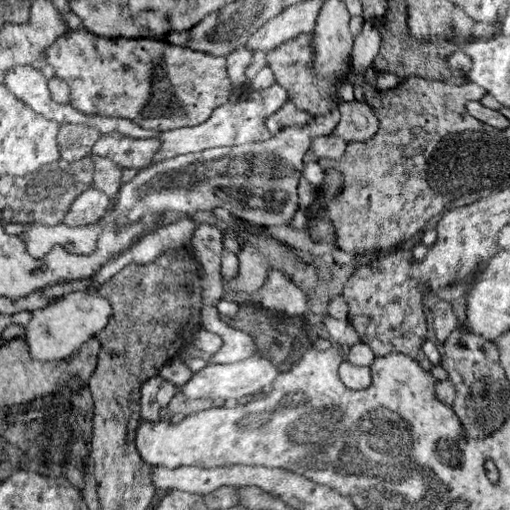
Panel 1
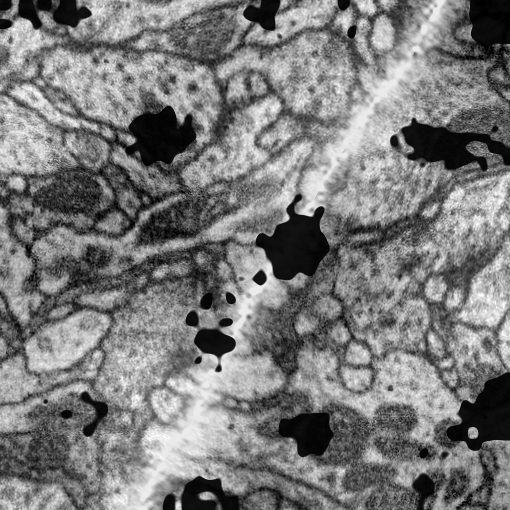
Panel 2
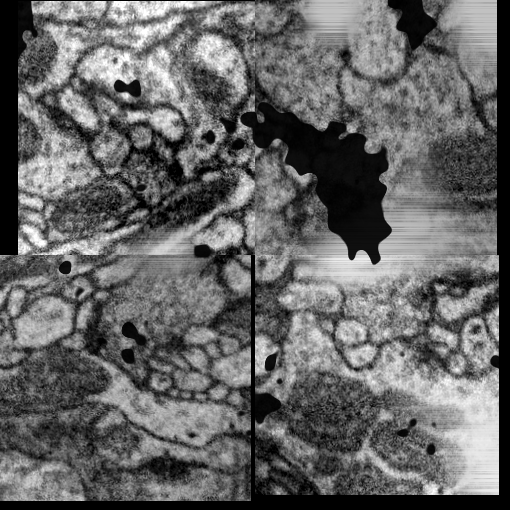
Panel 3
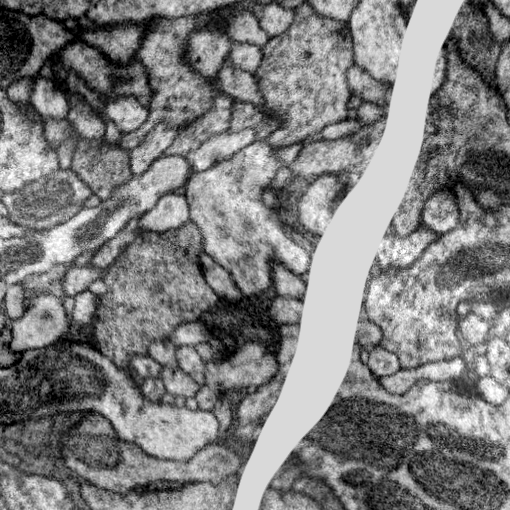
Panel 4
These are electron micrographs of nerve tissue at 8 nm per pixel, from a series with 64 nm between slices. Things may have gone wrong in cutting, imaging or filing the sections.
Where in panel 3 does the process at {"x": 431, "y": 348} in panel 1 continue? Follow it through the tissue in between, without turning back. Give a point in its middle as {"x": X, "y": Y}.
{"x": 440, "y": 334}

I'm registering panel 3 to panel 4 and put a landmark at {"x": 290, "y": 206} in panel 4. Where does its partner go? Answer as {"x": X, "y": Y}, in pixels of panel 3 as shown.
{"x": 310, "y": 216}

